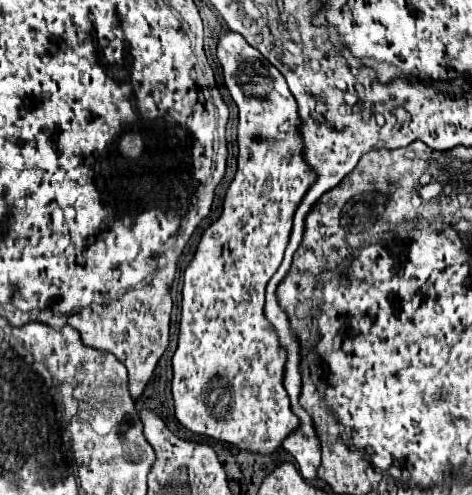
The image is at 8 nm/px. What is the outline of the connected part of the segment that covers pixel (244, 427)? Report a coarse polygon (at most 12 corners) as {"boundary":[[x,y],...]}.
{"boundary":[[216,56],[238,172],[184,272],[178,422],[272,454],[298,426],[264,290],[314,172],[284,76]]}

